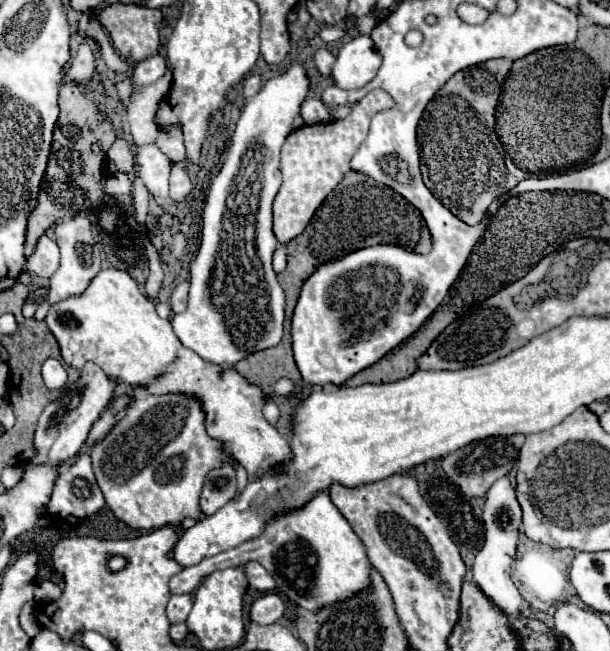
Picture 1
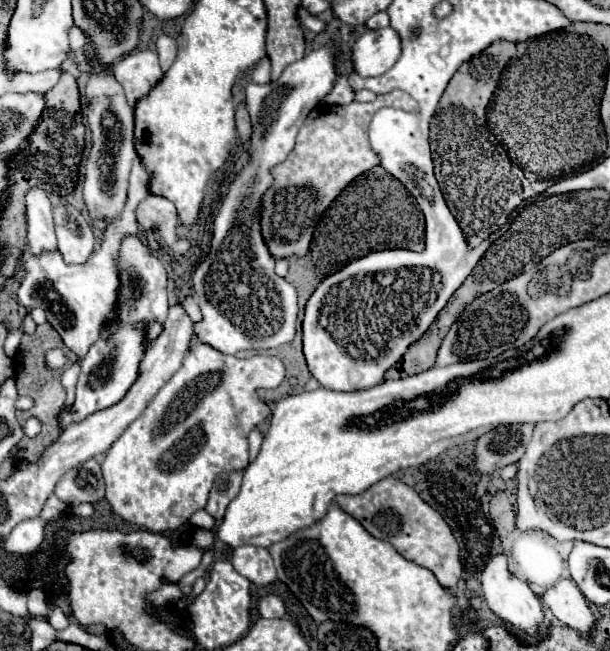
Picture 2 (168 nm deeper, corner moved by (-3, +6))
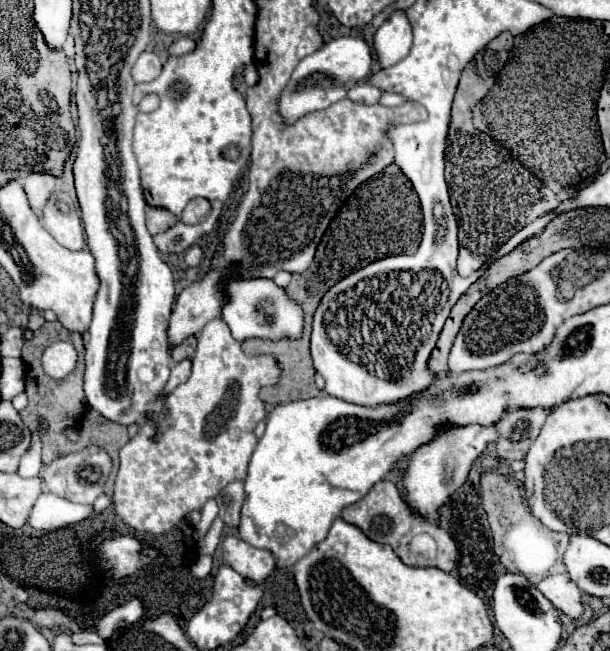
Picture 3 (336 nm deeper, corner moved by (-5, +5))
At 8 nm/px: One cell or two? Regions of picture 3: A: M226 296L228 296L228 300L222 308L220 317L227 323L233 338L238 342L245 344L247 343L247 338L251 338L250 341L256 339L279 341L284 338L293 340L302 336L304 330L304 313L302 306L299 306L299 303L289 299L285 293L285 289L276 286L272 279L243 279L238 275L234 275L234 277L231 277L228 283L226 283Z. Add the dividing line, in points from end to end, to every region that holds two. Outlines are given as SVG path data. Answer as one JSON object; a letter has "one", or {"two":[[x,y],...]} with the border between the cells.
{"A":"one"}

